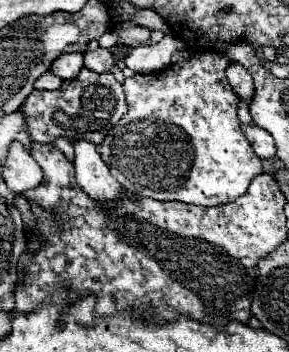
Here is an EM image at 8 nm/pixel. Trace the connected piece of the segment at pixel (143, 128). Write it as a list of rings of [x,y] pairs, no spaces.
[[[203,52],[203,54],[193,54],[189,60],[177,62],[167,66],[167,70],[159,72],[159,74],[135,74],[133,78],[123,82],[123,90],[125,90],[125,98],[127,98],[127,114],[111,128],[111,132],[105,136],[103,144],[97,146],[99,154],[103,156],[103,162],[109,166],[111,176],[131,194],[137,196],[149,196],[155,200],[177,200],[177,202],[185,202],[185,204],[197,204],[197,206],[217,206],[217,204],[225,204],[235,200],[237,196],[245,194],[251,180],[259,174],[263,174],[263,162],[261,158],[253,152],[249,140],[245,138],[239,118],[237,118],[237,102],[239,98],[233,94],[233,90],[229,88],[227,76],[225,76],[225,68],[229,66],[229,58],[225,54],[219,52]]]

